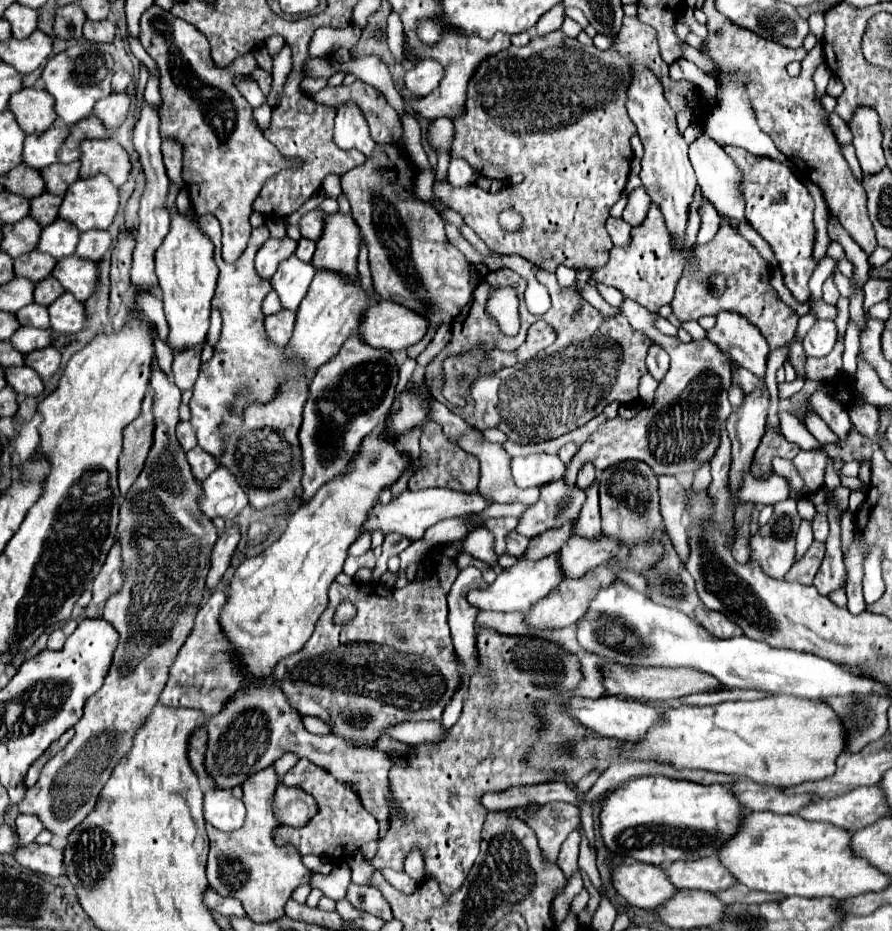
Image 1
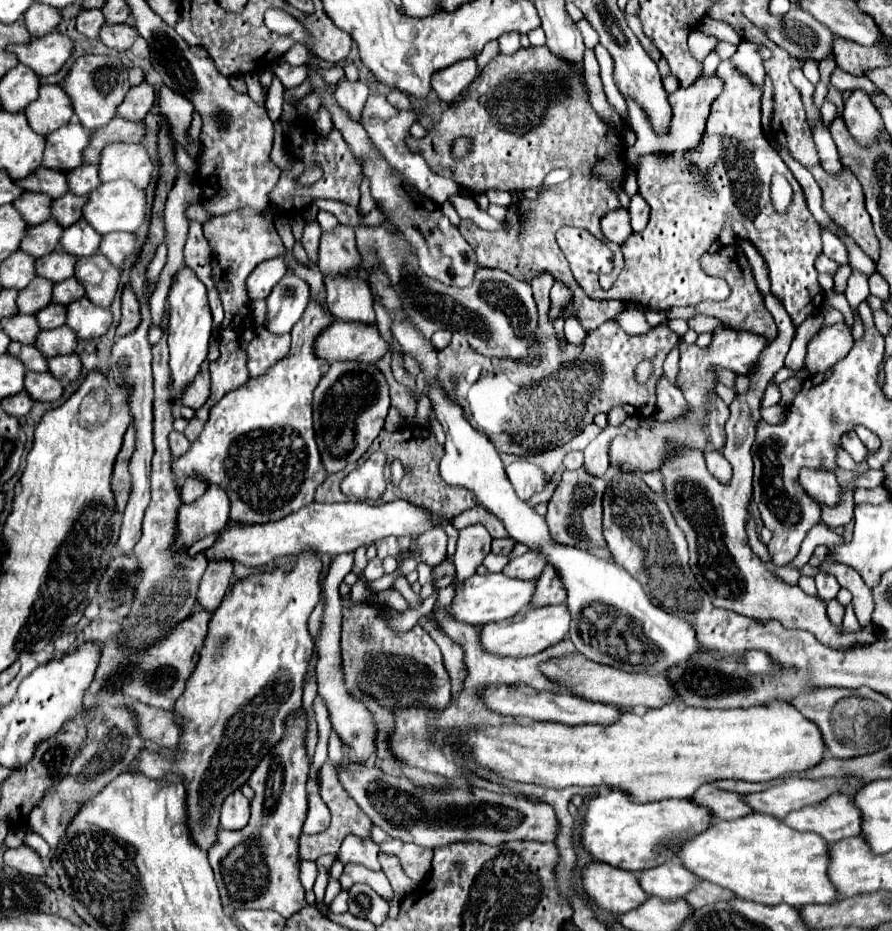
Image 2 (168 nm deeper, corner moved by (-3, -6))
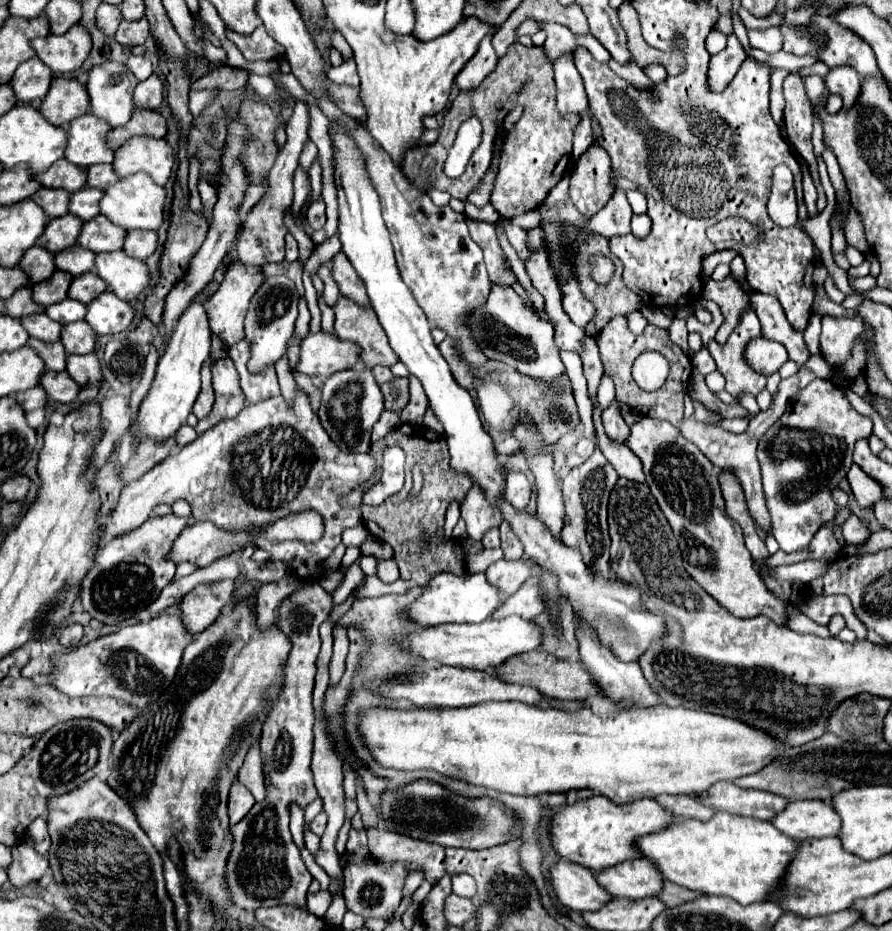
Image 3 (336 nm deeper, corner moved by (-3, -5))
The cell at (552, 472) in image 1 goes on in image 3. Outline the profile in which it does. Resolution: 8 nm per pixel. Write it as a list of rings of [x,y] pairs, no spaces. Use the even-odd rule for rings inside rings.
[[[508,472],[506,492],[504,492],[506,502],[510,502],[516,510],[524,510],[528,506],[530,494],[532,494],[532,484],[528,482],[528,478],[522,472]]]

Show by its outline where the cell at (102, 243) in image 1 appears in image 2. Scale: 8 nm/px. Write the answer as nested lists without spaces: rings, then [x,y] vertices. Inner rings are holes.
[[[108,233],[102,237],[98,253],[102,253],[112,265],[120,267],[122,261],[134,251],[134,235],[132,233]]]

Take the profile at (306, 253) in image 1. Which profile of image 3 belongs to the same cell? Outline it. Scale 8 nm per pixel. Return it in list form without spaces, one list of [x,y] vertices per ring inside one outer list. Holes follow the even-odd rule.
[[[322,198],[310,204],[306,216],[308,216],[308,222],[310,222],[310,226],[314,230],[320,230],[324,226],[324,222],[326,222],[326,212],[324,210],[326,210],[326,206],[324,206],[324,200]]]

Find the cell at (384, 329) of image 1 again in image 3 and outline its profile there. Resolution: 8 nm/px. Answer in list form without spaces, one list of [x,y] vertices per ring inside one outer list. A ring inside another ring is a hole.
[[[318,332],[308,334],[306,340],[302,340],[300,348],[300,360],[292,368],[300,374],[322,374],[330,376],[340,370],[348,370],[356,364],[356,348],[352,344],[344,344],[344,340],[336,340],[334,334]]]

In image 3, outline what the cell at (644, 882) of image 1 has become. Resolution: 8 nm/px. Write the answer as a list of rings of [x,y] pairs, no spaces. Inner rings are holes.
[[[566,860],[556,862],[550,868],[550,882],[558,902],[570,910],[596,910],[612,900],[608,892],[596,884],[592,870],[584,870],[580,864]]]

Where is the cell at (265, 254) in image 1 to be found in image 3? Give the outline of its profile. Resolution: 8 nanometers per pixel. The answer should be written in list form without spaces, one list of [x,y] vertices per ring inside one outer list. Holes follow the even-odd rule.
[[[236,262],[224,282],[220,284],[218,292],[208,300],[206,304],[206,314],[208,314],[208,324],[210,324],[210,332],[212,336],[220,338],[222,344],[224,344],[224,350],[228,352],[234,344],[238,344],[242,338],[244,338],[244,316],[248,312],[248,304],[250,304],[250,298],[254,296],[256,288],[260,288],[260,284],[264,282],[264,274],[258,272],[258,274],[248,274],[244,264]]]

